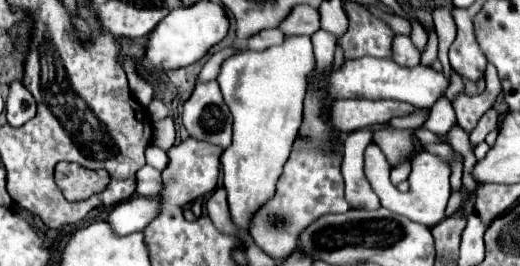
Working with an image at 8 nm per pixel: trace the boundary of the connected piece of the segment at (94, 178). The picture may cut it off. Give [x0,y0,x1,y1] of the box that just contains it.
[55,162,109,200]

